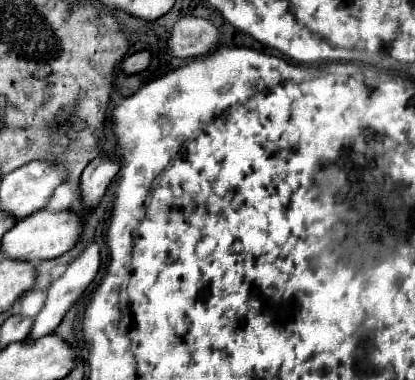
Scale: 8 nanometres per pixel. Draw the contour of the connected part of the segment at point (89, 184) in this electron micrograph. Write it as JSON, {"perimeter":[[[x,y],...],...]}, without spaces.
{"perimeter":[[[97,155],[85,167],[81,175],[81,193],[87,207],[95,207],[101,201],[107,185],[113,181],[117,171],[119,171],[119,161],[107,155]]]}

